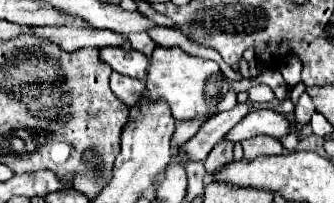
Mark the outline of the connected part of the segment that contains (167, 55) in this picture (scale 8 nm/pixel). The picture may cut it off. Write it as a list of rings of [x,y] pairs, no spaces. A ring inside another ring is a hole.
[[[156,47],[150,57],[146,93],[154,103],[166,101],[176,121],[210,119],[212,115],[216,115],[216,105],[228,93],[228,89],[230,83],[214,61],[190,57],[182,49],[168,49],[168,47]]]

